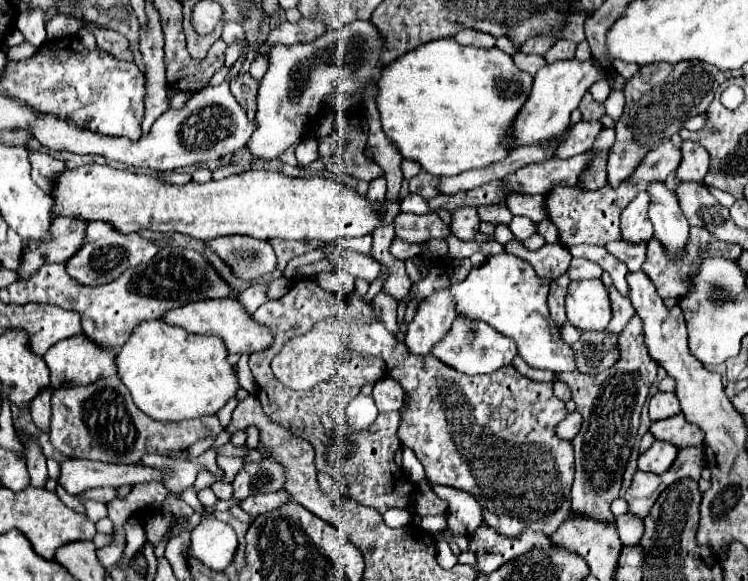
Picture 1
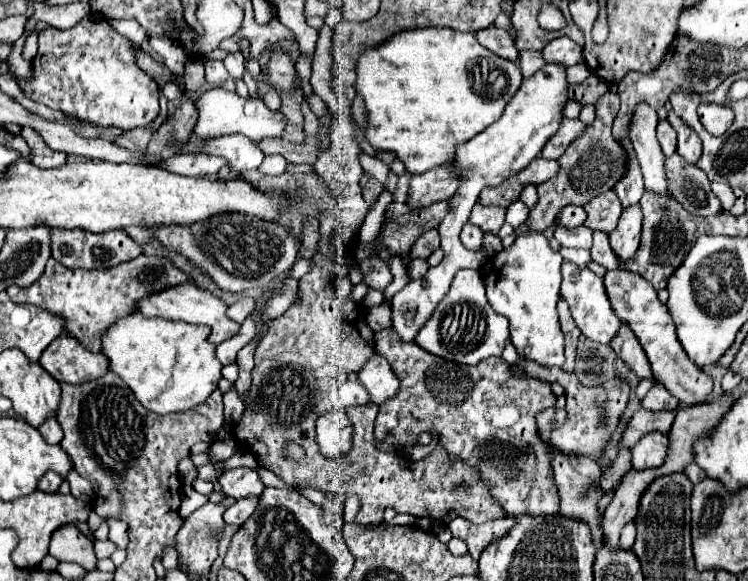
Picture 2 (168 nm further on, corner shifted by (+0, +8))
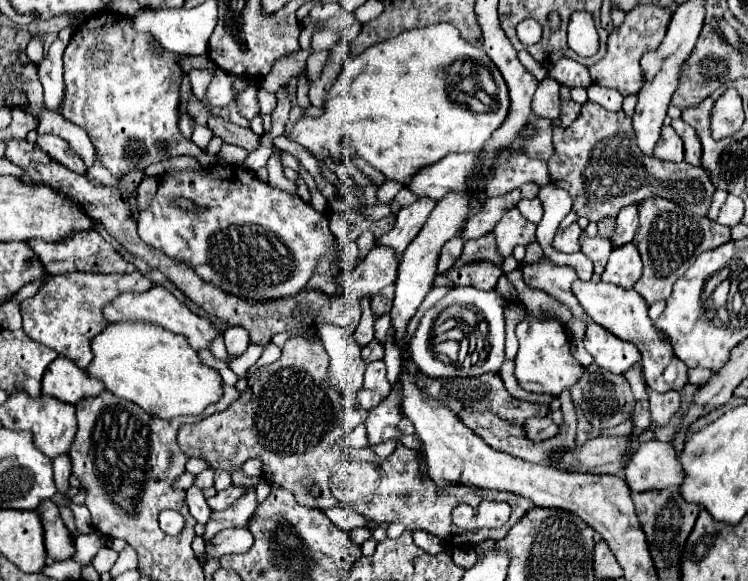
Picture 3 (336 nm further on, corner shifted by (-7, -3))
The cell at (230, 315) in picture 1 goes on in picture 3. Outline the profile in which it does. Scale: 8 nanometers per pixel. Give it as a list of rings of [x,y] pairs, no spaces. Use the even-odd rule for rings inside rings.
[[[154,286],[148,292],[142,294],[120,294],[116,300],[112,300],[110,304],[104,306],[104,316],[108,322],[150,322],[150,324],[158,324],[170,332],[178,332],[182,336],[188,338],[190,346],[194,350],[208,350],[212,346],[212,342],[222,334],[222,330],[218,330],[208,318],[202,318],[198,314],[194,314],[186,304],[182,304],[178,298],[174,298],[164,286]]]

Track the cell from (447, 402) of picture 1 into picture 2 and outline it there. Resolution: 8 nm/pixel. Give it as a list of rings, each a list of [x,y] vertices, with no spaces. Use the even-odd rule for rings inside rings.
[[[381,329],[379,333],[375,333],[375,349],[389,361],[391,369],[397,373],[399,379],[397,397],[387,401],[385,405],[379,405],[375,421],[375,437],[379,441],[391,445],[399,443],[415,445],[417,443],[415,431],[435,429],[439,435],[439,443],[445,445],[449,457],[451,459],[459,457],[469,465],[473,463],[483,473],[483,479],[491,485],[493,499],[499,501],[511,517],[517,517],[519,513],[555,515],[559,511],[559,493],[549,463],[551,455],[547,445],[539,439],[535,425],[535,415],[555,405],[555,395],[551,393],[549,383],[527,377],[513,377],[507,369],[509,365],[501,357],[489,357],[475,367],[445,361],[441,357],[427,353],[415,343],[401,341],[393,329]]]

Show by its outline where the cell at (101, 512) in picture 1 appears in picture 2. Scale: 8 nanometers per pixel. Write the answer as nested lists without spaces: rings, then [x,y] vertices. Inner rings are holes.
[[[109,519],[107,523],[109,523],[109,527],[111,527],[109,539],[111,539],[119,549],[125,549],[125,547],[129,545],[129,527],[127,527],[127,523],[121,523],[121,521],[115,521],[115,519]]]

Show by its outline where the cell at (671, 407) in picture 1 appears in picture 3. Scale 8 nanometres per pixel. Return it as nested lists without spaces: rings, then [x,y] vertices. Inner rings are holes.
[[[648,392],[650,394],[650,414],[654,426],[666,426],[680,410],[680,392]]]

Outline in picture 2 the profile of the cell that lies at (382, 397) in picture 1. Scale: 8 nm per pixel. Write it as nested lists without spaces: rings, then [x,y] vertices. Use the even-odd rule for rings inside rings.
[[[375,353],[357,373],[359,381],[367,387],[371,401],[373,403],[383,403],[389,397],[393,397],[397,393],[397,377],[391,369],[391,365],[385,361],[385,357],[381,357],[379,353]]]

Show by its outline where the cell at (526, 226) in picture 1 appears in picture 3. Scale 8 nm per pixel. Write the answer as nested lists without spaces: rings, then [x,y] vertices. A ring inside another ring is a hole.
[[[526,310],[526,316],[516,326],[516,336],[520,342],[518,356],[514,360],[516,364],[516,380],[520,386],[528,392],[550,392],[560,396],[564,388],[572,388],[576,380],[582,374],[582,364],[576,362],[576,358],[570,352],[570,340],[564,332],[564,324],[554,316],[538,318],[532,312]]]

